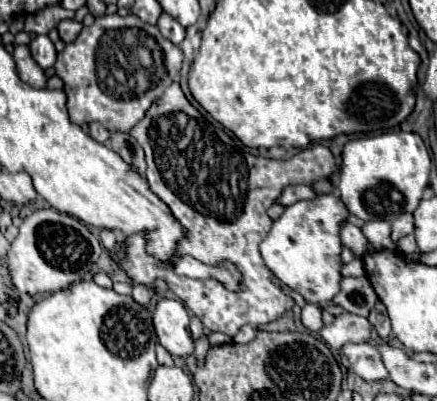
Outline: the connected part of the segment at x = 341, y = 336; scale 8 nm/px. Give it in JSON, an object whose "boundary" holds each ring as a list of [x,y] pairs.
{"boundary":[[[343,314],[337,316],[331,324],[323,324],[317,330],[317,336],[333,350],[339,350],[347,342],[363,342],[369,340],[371,324],[367,318],[355,316],[355,314]]]}

